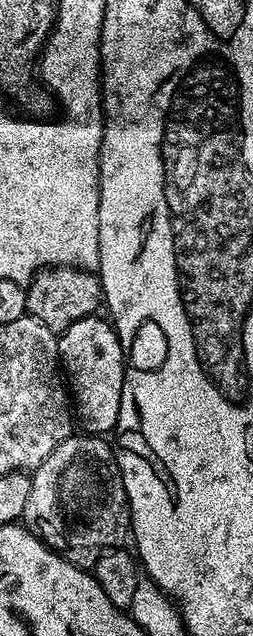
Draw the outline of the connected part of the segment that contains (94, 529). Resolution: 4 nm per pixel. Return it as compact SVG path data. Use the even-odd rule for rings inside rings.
M87 433L69 435L66 441L62 441L62 445L58 445L58 449L54 449L54 453L50 453L50 457L46 457L46 461L42 461L42 465L34 468L31 477L30 498L26 500L23 526L74 566L95 568L98 557L119 548L123 544L120 542L129 538L128 498L120 466L116 464L113 444L107 438Z

